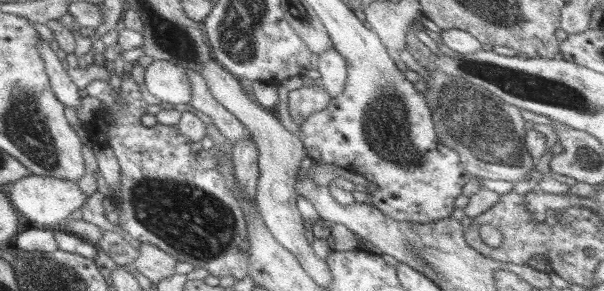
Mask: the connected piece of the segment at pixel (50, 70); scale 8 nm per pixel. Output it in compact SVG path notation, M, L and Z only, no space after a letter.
M42 40L38 44L38 53L44 61L45 73L49 80L49 87L60 103L64 106L75 108L76 112L81 103L81 97L78 94L78 87L71 81L68 76L67 68L62 61L56 56L56 52L50 47L50 43Z

